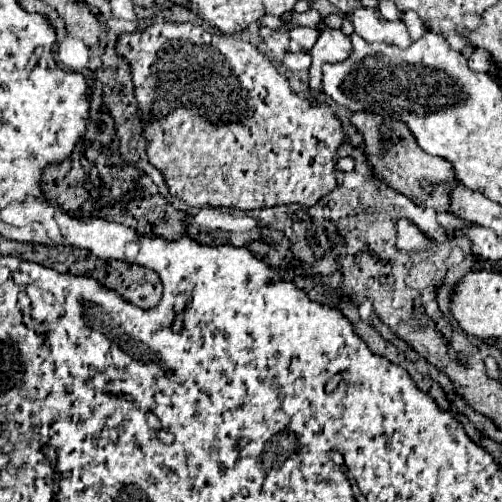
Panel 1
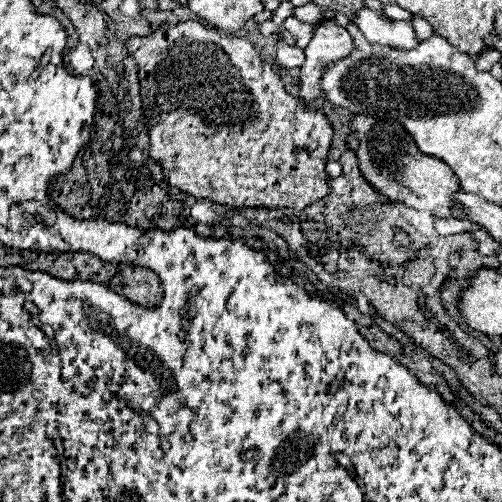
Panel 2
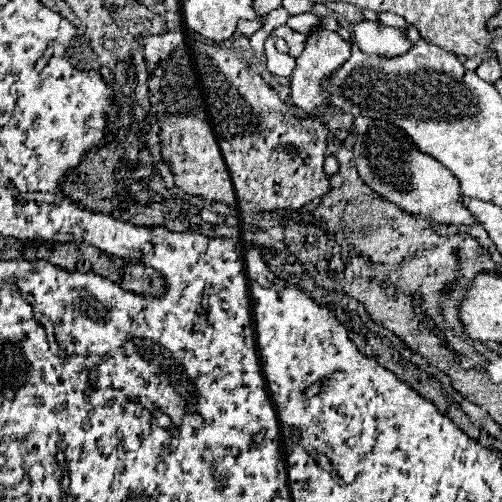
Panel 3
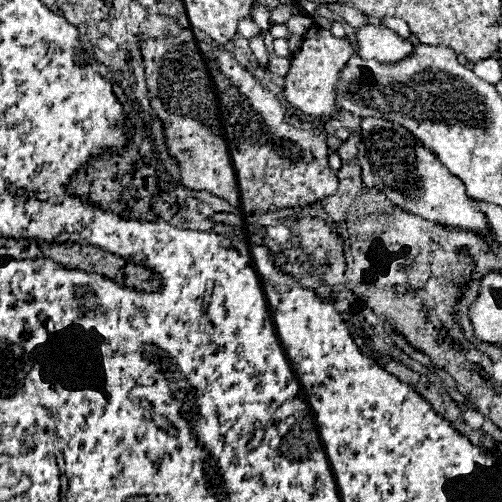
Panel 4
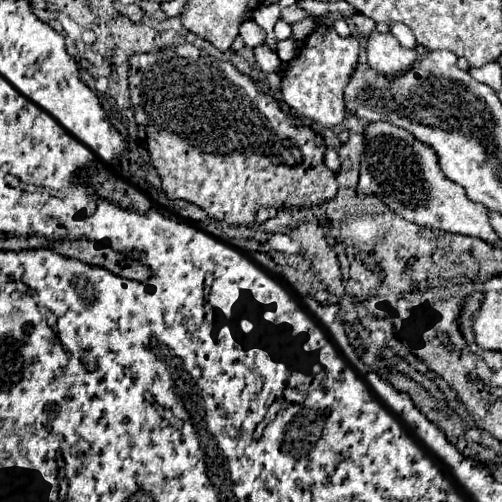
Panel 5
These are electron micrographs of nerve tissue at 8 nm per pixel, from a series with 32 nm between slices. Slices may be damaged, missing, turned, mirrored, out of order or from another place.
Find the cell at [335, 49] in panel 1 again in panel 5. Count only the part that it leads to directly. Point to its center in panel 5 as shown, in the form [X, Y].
[322, 67]

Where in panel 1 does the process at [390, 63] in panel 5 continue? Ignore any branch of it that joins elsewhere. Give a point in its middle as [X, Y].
[368, 23]

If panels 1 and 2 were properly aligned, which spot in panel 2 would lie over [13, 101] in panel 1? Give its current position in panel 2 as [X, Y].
[18, 107]

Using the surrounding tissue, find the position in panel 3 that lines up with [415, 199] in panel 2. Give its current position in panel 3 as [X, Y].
[412, 199]

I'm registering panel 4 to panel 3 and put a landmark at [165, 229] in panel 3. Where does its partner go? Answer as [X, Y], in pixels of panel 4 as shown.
[170, 228]

